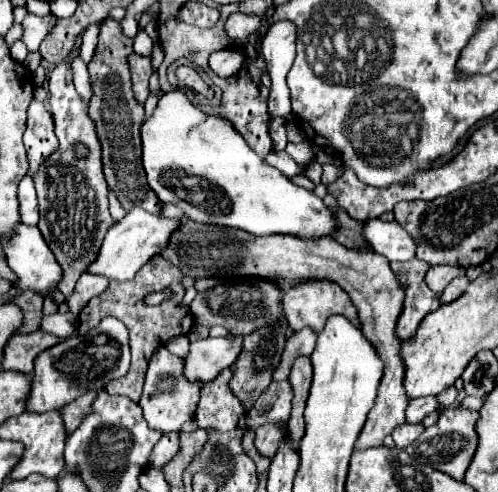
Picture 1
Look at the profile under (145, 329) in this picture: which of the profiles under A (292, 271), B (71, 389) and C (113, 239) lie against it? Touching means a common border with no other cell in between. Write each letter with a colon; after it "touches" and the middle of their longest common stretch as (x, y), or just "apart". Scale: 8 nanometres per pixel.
A: touches (172, 263)
B: touches (129, 342)
C: touches (137, 271)

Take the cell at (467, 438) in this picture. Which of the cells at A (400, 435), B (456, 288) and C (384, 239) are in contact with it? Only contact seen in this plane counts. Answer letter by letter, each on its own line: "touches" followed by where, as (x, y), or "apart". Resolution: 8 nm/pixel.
A: touches (415, 439)
B: apart
C: apart

